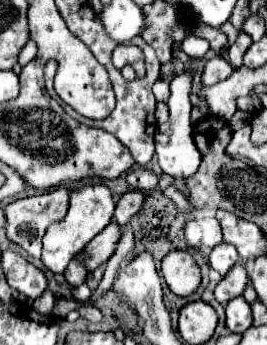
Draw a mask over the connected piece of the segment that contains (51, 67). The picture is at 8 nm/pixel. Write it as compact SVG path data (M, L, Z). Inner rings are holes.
M54 60L47 62L44 68L44 80L45 80L45 89L49 92L49 96L53 100L57 100L57 93L54 89L54 77L57 72L58 64Z

